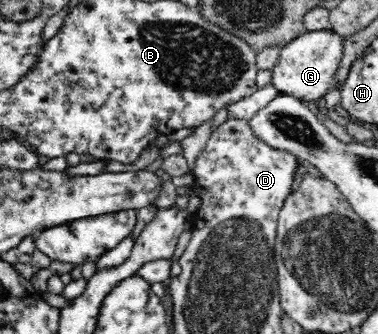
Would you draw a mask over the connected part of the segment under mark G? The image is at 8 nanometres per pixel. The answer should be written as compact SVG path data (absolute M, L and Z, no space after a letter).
M334 30L310 31L295 37L280 50L278 63L273 67L272 83L281 93L303 101L324 97L334 83L335 73L344 51L343 36Z

